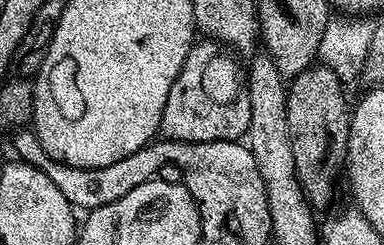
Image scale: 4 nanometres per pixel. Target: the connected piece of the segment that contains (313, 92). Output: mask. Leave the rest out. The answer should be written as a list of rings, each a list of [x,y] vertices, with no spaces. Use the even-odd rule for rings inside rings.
[[[314,63],[298,73],[287,85],[287,127],[291,135],[291,151],[295,155],[295,171],[306,199],[314,210],[325,209],[337,193],[337,172],[346,164],[345,148],[349,145],[350,102],[345,102],[346,86],[337,78],[335,71],[326,65]]]

